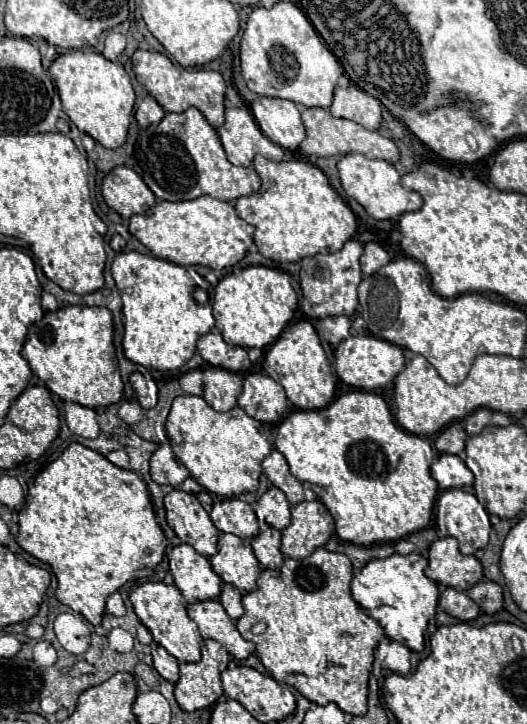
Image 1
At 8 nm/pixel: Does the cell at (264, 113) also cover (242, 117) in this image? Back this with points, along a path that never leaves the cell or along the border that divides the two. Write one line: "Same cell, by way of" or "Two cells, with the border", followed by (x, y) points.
Two cells, with the border (248, 106), (260, 130), (272, 142), (278, 144), (287, 152)

